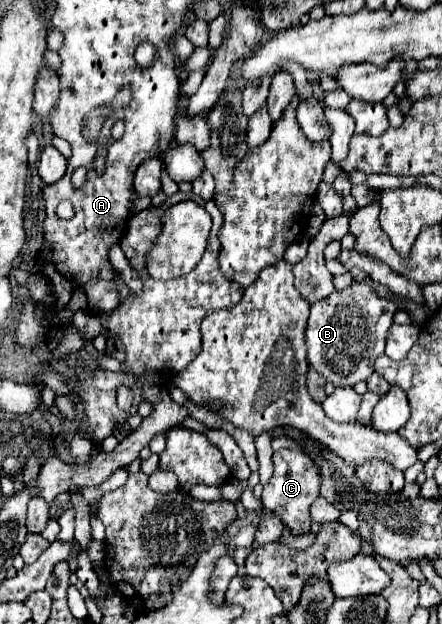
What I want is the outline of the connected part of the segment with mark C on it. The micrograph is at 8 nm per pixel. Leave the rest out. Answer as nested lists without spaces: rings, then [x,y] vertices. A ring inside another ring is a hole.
[[[279,436],[273,440],[273,464],[275,472],[269,480],[269,484],[263,488],[263,506],[273,510],[289,528],[295,536],[307,534],[311,530],[311,516],[309,516],[309,506],[315,498],[319,498],[319,488],[321,488],[321,470],[315,466],[311,456],[305,452],[305,448],[291,438]]]

